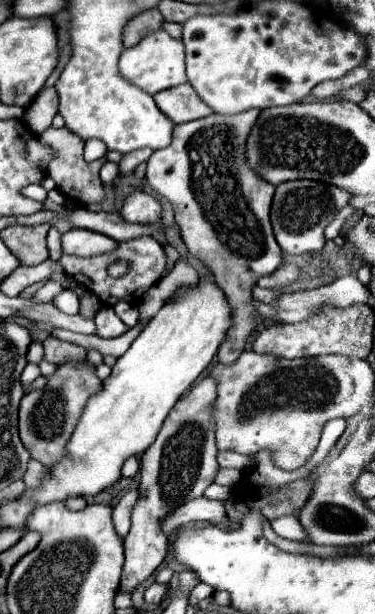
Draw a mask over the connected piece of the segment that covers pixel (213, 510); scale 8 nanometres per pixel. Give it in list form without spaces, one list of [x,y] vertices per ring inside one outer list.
[[[208,498],[188,500],[186,504],[178,506],[176,510],[172,510],[172,514],[166,516],[166,520],[164,520],[164,524],[162,524],[162,532],[164,532],[164,534],[172,534],[172,532],[176,532],[180,526],[190,524],[190,522],[200,522],[200,520],[214,522],[214,524],[218,524],[220,528],[228,530],[228,526],[224,524],[224,520],[226,520],[224,502],[220,502],[220,500],[208,500]]]

